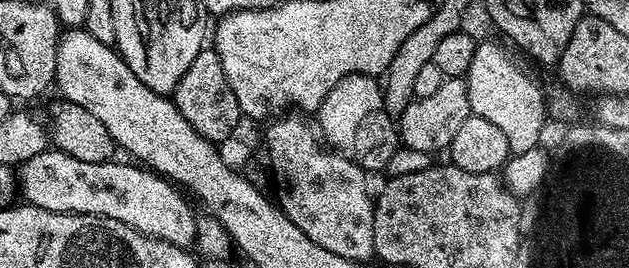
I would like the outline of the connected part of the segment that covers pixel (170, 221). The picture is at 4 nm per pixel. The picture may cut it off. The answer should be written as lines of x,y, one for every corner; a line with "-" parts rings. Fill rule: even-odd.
42,151
20,168
17,179
20,196
33,207
51,212
109,216
153,239
192,248
198,238
198,222
183,193
170,180
148,168
115,162
79,161
64,151

